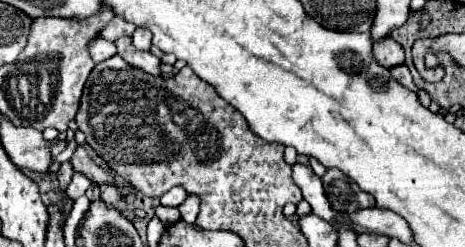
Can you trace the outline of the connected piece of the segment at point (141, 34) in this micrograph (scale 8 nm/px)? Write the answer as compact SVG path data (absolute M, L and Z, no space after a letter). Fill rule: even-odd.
M138 27L132 35L132 41L134 41L134 47L136 49L142 49L142 51L148 51L150 49L150 39L152 39L152 33L146 29L146 27Z

